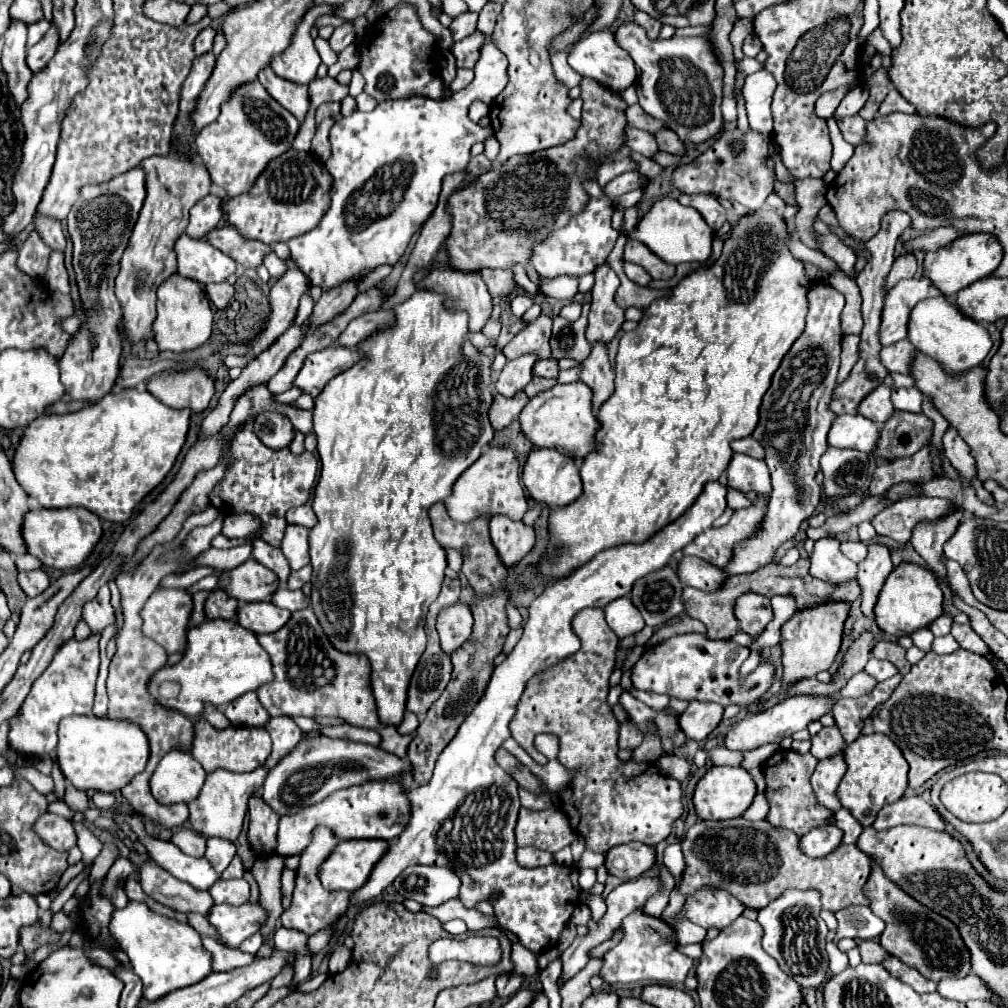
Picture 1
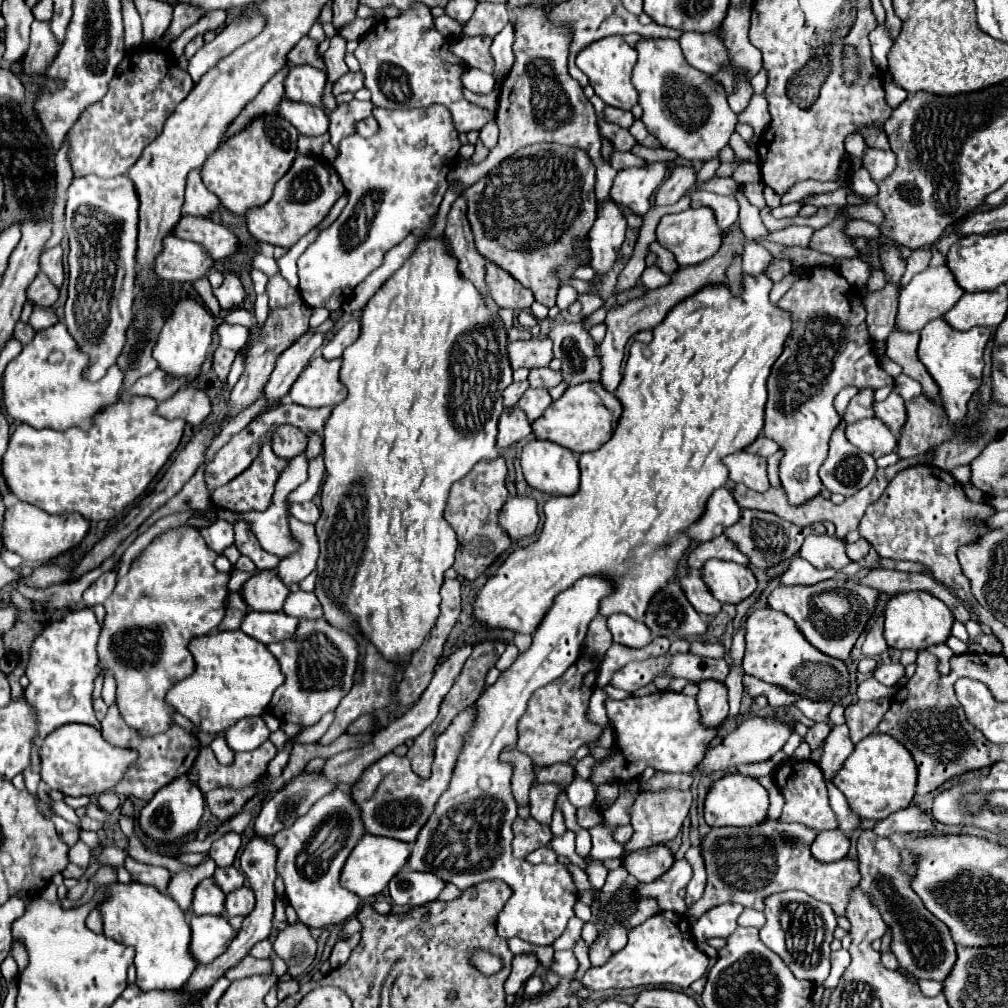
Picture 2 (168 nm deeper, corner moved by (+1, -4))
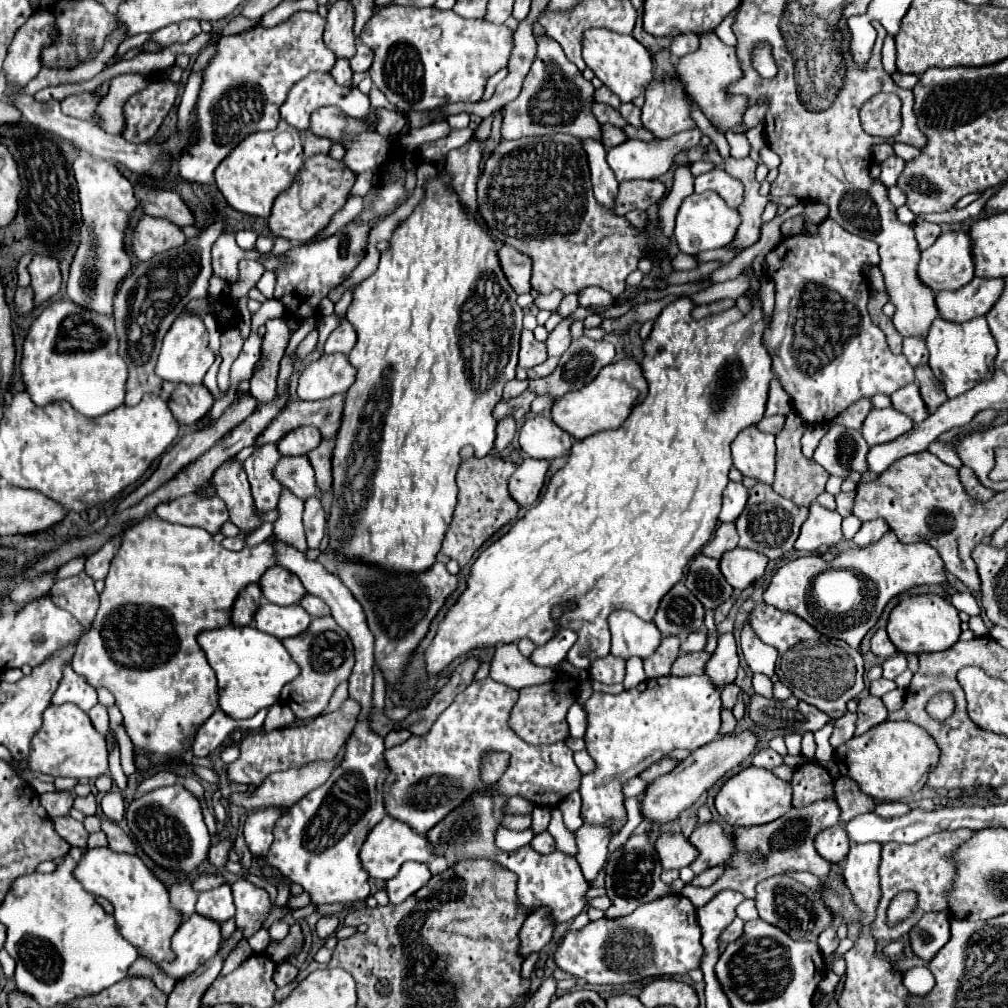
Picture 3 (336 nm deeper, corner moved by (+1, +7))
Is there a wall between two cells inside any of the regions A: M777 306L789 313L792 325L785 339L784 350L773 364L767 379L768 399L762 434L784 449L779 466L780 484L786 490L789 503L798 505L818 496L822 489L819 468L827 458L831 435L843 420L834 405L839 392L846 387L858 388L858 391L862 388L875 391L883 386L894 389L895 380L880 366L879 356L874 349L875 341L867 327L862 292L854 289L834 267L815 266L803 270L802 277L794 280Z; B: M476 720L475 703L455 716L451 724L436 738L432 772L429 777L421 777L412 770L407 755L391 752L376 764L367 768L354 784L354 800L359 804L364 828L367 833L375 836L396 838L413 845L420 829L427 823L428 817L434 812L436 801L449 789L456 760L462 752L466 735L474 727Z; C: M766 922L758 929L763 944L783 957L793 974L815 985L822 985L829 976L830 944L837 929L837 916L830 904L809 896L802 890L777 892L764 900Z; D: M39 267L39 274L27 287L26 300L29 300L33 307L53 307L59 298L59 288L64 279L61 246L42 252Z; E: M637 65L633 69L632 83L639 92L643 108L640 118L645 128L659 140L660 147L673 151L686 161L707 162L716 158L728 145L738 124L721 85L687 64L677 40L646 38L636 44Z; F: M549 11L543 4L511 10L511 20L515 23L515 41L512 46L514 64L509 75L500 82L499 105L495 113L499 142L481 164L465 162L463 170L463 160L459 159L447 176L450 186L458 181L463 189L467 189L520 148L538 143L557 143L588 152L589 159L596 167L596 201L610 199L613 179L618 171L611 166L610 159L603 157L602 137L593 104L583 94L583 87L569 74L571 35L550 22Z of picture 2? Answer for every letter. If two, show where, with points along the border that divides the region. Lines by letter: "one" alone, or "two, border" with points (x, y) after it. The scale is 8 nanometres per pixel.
A: one
B: one
C: one
D: two, border (39, 271), (42, 271), (58, 289)
E: one
F: one

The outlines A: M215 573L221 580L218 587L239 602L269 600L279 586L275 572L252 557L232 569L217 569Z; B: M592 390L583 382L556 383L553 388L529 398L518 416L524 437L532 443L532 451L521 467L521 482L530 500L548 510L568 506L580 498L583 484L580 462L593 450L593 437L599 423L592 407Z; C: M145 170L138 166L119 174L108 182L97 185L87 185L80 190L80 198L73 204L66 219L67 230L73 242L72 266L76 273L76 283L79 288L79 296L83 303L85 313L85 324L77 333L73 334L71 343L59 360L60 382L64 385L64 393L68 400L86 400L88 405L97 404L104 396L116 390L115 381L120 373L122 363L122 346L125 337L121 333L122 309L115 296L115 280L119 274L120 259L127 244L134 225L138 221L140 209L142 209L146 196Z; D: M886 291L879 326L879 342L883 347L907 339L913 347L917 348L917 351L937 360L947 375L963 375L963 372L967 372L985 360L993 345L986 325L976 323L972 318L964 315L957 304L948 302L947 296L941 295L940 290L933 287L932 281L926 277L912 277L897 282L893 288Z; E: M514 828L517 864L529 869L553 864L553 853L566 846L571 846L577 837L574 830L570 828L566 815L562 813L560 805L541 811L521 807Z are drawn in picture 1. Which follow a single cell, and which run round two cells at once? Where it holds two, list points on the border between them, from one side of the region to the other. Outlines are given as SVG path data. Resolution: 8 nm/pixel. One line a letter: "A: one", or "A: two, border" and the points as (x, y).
A: one
B: two, border (533, 447), (554, 448), (569, 455), (578, 463)
C: one
D: two, border (941, 295), (921, 299), (910, 310), (906, 324), (907, 338)
E: two, border (517, 847), (531, 845), (552, 853)

